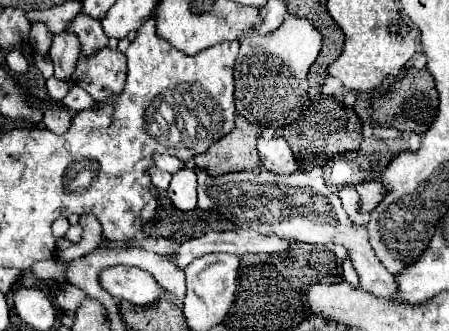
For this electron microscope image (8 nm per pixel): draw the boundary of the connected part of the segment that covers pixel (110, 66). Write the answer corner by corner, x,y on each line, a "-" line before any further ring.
102,48
100,52
96,52
94,56
88,56
78,60
78,66
76,66
76,72
72,76
72,82
76,86
82,86
92,98
96,98
98,102
108,102
110,96
122,92
124,88
124,82
126,82
126,56
120,52
120,50
110,50
110,48

